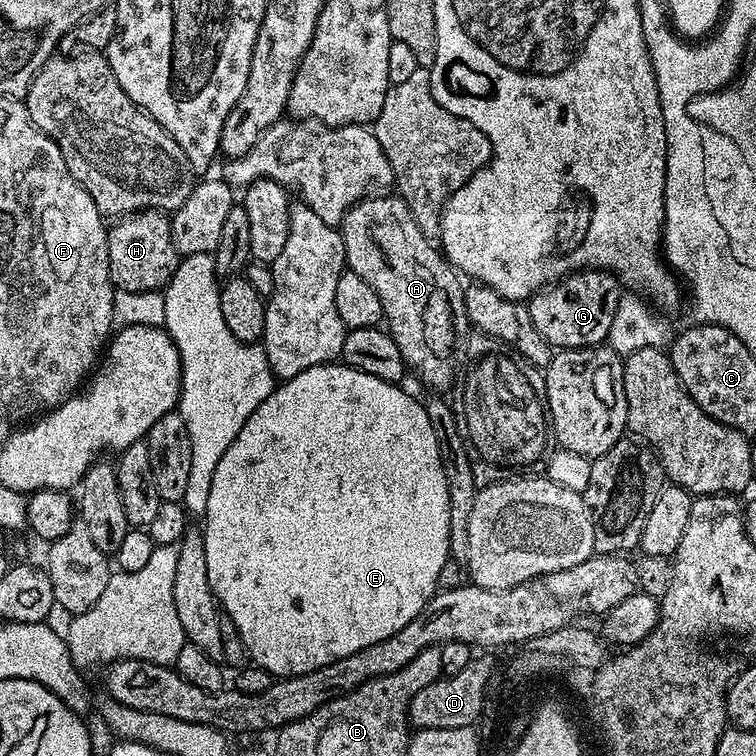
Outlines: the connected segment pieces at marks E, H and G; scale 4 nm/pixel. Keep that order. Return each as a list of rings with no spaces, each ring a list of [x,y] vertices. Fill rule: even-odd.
[[[343,362],[331,364],[319,364],[294,378],[277,383],[271,394],[246,418],[246,426],[238,430],[238,438],[230,442],[226,454],[218,461],[218,467],[214,470],[214,482],[210,482],[210,499],[206,501],[206,510],[202,517],[202,531],[204,533],[204,545],[206,546],[206,574],[210,578],[210,586],[213,594],[216,595],[216,602],[220,605],[223,615],[229,616],[246,646],[251,663],[272,673],[273,677],[283,678],[286,676],[297,676],[306,674],[310,670],[318,670],[330,662],[338,662],[338,658],[346,658],[358,650],[366,650],[366,646],[374,646],[374,642],[382,642],[390,638],[390,634],[398,634],[402,626],[406,626],[424,605],[436,595],[438,589],[436,579],[441,573],[442,566],[450,559],[448,550],[448,535],[450,534],[450,494],[446,482],[446,470],[442,466],[442,454],[438,446],[438,438],[434,434],[434,426],[426,414],[424,404],[416,401],[408,392],[403,392],[400,384],[391,384],[382,378],[374,378],[374,374],[362,374],[362,370],[349,368]]]
[[[159,210],[121,216],[108,228],[108,265],[113,285],[122,291],[159,292],[170,282],[182,256],[172,244],[169,217]]]
[[[586,268],[533,292],[527,301],[528,313],[538,334],[542,334],[553,349],[595,348],[607,341],[621,295],[622,285],[612,273]]]

